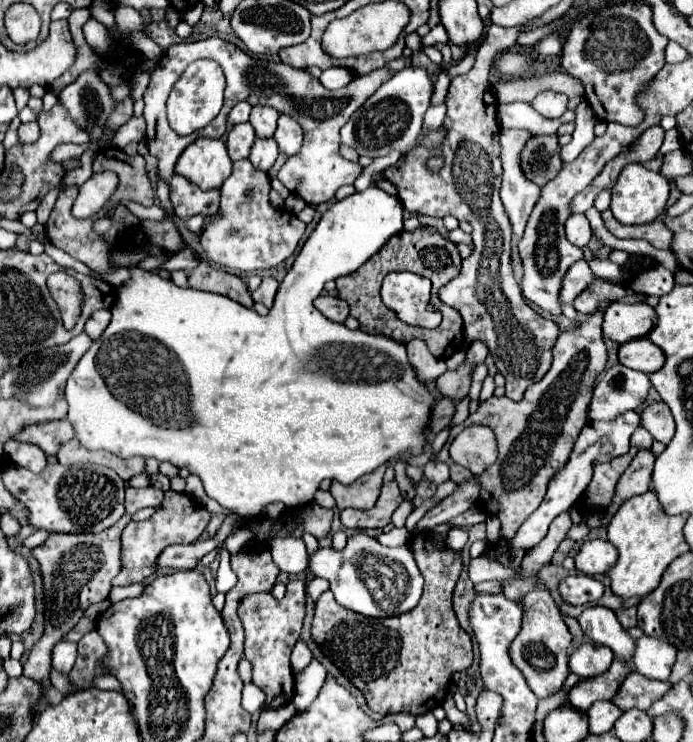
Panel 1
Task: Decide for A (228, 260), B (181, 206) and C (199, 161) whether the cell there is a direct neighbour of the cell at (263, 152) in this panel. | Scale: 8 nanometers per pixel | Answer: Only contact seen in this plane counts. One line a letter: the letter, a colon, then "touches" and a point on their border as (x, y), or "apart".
A: touches (256, 166)
B: apart
C: apart

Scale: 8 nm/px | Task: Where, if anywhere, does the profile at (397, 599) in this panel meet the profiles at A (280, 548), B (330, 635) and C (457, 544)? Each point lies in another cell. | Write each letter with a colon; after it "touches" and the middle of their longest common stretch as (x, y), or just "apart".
A: touches (307, 562)
B: touches (390, 616)
C: apart

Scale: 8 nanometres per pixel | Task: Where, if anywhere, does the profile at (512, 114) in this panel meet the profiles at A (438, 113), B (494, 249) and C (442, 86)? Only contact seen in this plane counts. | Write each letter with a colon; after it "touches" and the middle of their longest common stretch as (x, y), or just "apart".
A: apart
B: touches (496, 117)
C: apart

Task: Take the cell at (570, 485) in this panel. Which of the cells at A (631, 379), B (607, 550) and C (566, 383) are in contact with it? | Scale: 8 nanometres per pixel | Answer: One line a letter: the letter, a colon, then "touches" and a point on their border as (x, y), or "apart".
A: touches (613, 417)
B: apart
C: touches (548, 482)

